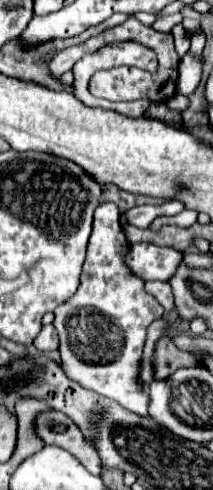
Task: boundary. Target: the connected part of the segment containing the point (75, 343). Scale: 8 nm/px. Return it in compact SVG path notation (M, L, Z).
M100 202L94 212L80 288L54 310L54 328L60 336L60 366L70 380L118 402L134 414L148 416L148 386L140 382L138 370L142 368L146 328L162 318L164 310L154 296L146 294L144 282L126 270L126 252L128 240L120 224L118 206Z

